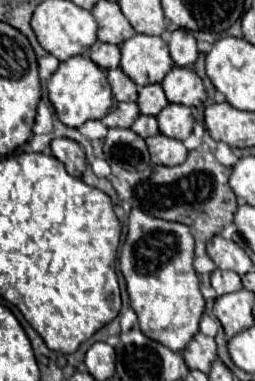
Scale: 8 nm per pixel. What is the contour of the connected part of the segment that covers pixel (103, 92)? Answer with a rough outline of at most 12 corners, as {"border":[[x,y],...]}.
{"border":[[62,61],[46,83],[58,119],[80,127],[112,107],[106,71]]}

